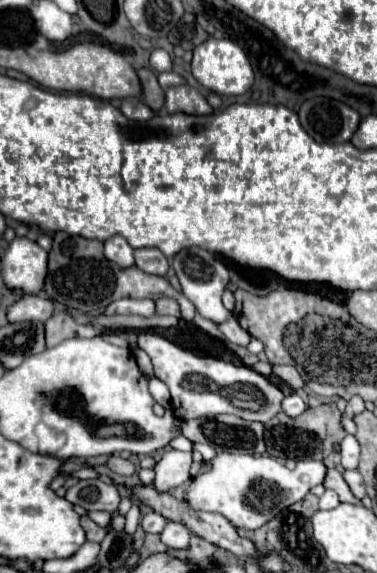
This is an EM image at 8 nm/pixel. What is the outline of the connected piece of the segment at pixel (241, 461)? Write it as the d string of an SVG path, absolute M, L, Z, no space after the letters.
M217 452L217 456L205 464L207 470L191 480L183 494L183 502L199 512L219 512L233 528L245 530L261 528L279 512L303 500L313 486L323 482L327 472L325 464L317 460L301 460L289 470L271 456L237 456L229 452Z

